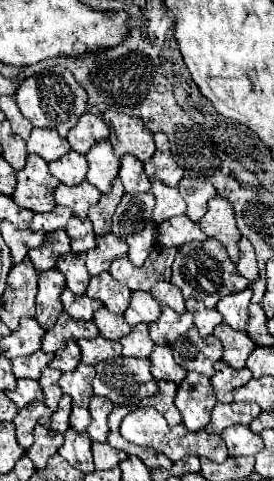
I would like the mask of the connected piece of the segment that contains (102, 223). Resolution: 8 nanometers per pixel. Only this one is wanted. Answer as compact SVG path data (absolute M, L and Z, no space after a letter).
M115 179L113 189L109 193L101 195L99 203L89 209L89 219L93 221L93 229L95 229L97 235L111 233L111 217L113 217L115 209L119 207L119 201L121 201L123 193L125 193L125 189L123 189L121 181Z

